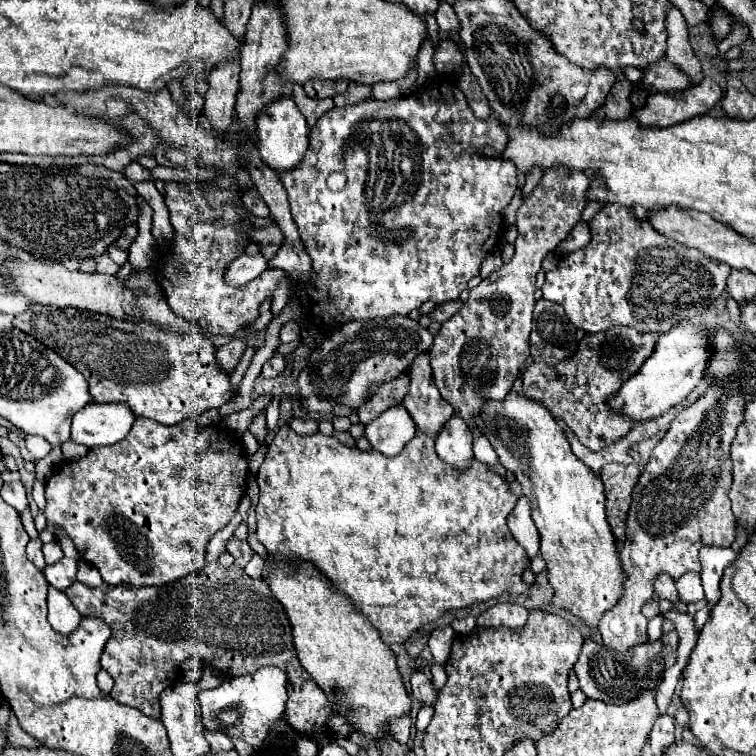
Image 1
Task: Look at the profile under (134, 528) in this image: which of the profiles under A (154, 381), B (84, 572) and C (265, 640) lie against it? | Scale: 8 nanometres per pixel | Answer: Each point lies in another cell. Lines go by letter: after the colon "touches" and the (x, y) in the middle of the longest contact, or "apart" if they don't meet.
A: touches (163, 423)
B: touches (95, 567)
C: touches (153, 586)

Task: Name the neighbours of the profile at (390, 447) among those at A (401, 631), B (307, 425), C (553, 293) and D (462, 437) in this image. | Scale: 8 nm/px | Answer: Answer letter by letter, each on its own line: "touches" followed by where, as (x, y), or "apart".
A: touches (396, 453)
B: apart
C: apart
D: apart

